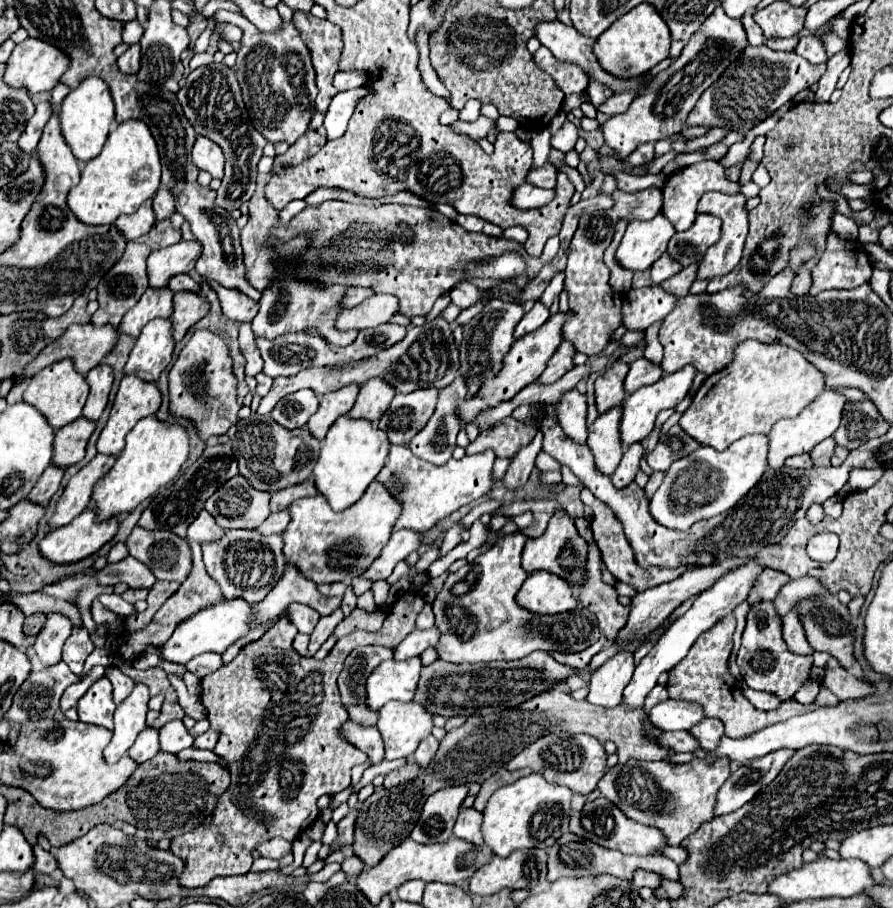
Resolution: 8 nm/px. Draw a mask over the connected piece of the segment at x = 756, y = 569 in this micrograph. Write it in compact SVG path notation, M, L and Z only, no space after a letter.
M750 560L748 564L736 568L736 570L732 570L730 574L726 574L724 578L720 578L710 590L706 590L704 594L700 594L700 596L694 600L692 608L690 608L684 616L680 616L680 618L660 636L660 640L654 644L654 648L648 652L648 656L636 666L630 684L624 688L622 704L624 704L628 710L642 708L642 706L644 706L644 700L646 700L646 696L648 696L648 692L656 686L658 676L660 676L662 672L672 670L672 668L688 654L690 646L694 644L694 640L696 640L702 632L710 630L720 618L724 618L726 614L730 614L730 612L738 606L738 602L742 602L742 600L748 598L748 590L752 588L752 582L756 580L756 576L758 576L762 570L764 570L764 568L762 568L760 564L756 564L754 560Z

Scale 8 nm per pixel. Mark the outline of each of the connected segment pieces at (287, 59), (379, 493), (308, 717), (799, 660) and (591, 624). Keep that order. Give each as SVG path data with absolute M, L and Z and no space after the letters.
M278 4L278 12L282 16L280 32L260 32L242 14L232 14L227 10L216 11L212 19L216 22L234 22L244 32L236 60L236 76L254 128L272 144L294 144L308 130L308 122L314 114L316 82L310 50L304 46L300 32L292 26L294 12L284 4Z
M372 482L364 496L344 512L334 512L326 498L316 494L300 498L290 504L290 524L284 530L282 554L290 566L294 566L304 578L322 582L350 582L364 572L386 546L392 526L400 516L400 502L388 494L388 490Z
M406 592L390 608L384 626L378 632L348 634L332 648L332 652L324 660L304 658L296 654L296 650L292 648L292 640L298 630L288 616L282 616L258 642L248 644L244 652L234 658L234 662L220 668L218 672L208 674L202 680L200 700L206 708L210 726L220 730L220 740L214 748L214 754L226 762L226 768L230 772L230 786L224 794L236 794L238 802L230 802L228 806L226 800L220 796L220 806L216 806L208 822L202 822L192 832L186 832L170 842L170 850L184 862L184 870L180 874L182 888L206 886L216 876L246 874L252 864L252 850L258 844L276 836L292 842L318 818L320 810L316 802L320 796L332 796L350 786L350 768L354 764L362 764L368 756L338 736L338 728L348 720L348 712L340 702L336 678L350 650L368 644L396 648L416 628L414 620L422 606L424 598L420 594Z
M772 602L756 604L750 608L748 624L742 636L742 646L738 650L736 662L740 666L744 682L752 690L776 694L782 702L794 696L794 692L808 680L812 668L812 656L798 656L786 648L786 642L782 638L782 622L774 612Z
M508 534L486 554L448 574L442 592L432 604L436 628L440 630L440 642L436 644L440 660L454 664L518 660L536 650L572 654L586 650L600 638L598 620L586 608L556 616L532 616L516 604L514 596L526 580L526 572L520 566L524 544L524 534Z

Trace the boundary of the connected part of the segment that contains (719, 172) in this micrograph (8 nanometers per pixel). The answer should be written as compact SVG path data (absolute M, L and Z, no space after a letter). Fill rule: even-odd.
M704 160L704 162L698 162L698 164L692 164L680 172L676 172L674 176L666 178L666 184L664 184L664 204L662 204L662 214L664 218L668 218L668 222L672 222L674 230L676 232L682 232L682 230L688 230L696 218L696 204L700 200L700 196L708 190L720 190L724 194L738 194L740 190L740 182L730 182L726 176L724 176L724 168L714 162L714 160Z

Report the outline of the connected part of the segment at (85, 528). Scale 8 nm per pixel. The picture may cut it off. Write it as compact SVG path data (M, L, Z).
M92 510L82 512L68 526L48 532L40 544L40 556L52 564L74 564L92 554L96 554L106 542L114 538L118 530L118 520L96 522Z

